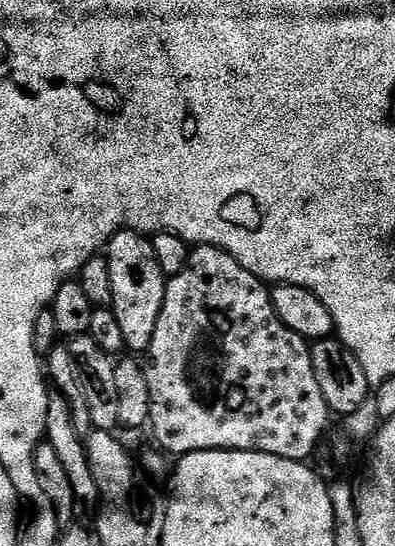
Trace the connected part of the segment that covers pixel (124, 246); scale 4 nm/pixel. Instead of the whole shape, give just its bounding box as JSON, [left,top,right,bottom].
[105,229,169,355]

